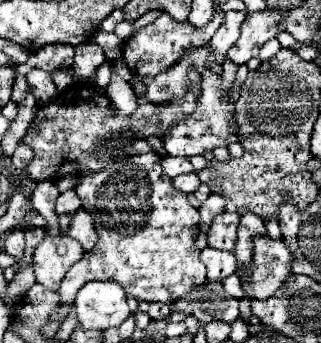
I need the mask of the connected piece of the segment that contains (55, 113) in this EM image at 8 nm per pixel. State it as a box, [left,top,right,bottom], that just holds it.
[22,68,202,182]

